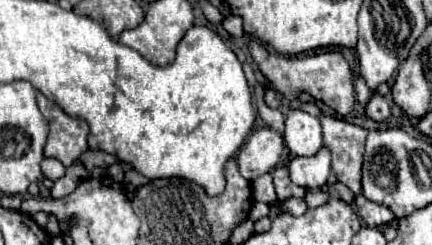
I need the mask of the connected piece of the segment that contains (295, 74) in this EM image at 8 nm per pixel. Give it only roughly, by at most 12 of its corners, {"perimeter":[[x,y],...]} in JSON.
{"perimeter":[[249,52],[267,86],[313,98],[347,116],[353,72],[341,52],[279,56]]}

